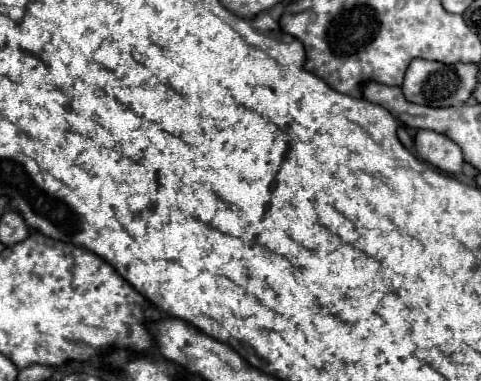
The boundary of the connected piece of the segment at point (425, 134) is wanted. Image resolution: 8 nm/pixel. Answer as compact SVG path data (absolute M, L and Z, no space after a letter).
M417 131L415 149L423 161L435 165L437 169L453 175L463 173L463 151L447 135L435 131Z

